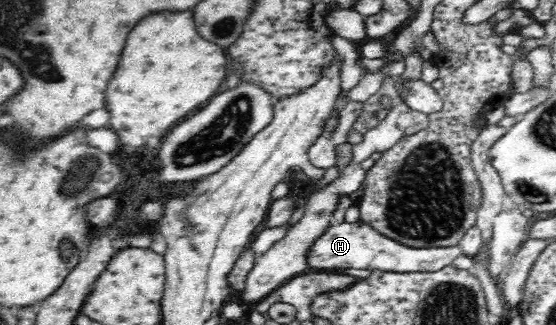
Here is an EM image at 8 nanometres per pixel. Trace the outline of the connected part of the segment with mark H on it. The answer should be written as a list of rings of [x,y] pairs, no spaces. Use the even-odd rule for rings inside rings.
[[[358,220],[353,223],[344,221],[336,225],[329,224],[329,227],[310,243],[306,251],[305,263],[306,267],[318,270],[373,269],[399,273],[434,272],[449,266],[463,254],[463,248],[459,244],[451,247],[415,249],[381,235],[370,225]]]

